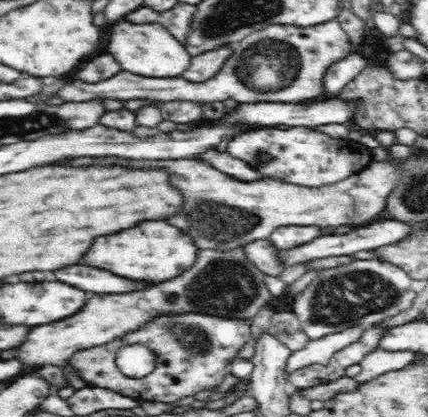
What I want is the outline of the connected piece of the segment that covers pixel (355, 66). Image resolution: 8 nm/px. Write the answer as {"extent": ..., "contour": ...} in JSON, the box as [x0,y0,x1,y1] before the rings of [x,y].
{"extent":[322,53,365,96],"contour":[[[359,53],[348,54],[345,58],[331,64],[322,78],[325,94],[327,96],[339,94],[346,83],[351,82],[362,72],[365,65],[365,59]]]}

